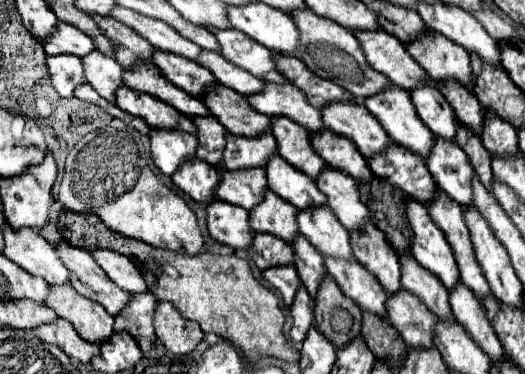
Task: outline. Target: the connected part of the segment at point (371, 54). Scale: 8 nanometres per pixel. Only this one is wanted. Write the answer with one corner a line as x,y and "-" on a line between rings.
353,30
371,68
385,74
393,84
411,90
427,80
427,72
407,54
405,46
383,30

